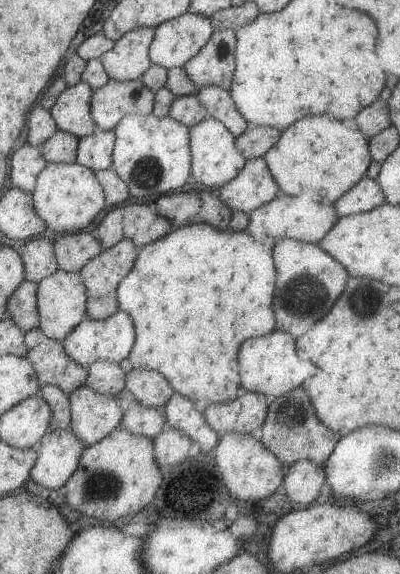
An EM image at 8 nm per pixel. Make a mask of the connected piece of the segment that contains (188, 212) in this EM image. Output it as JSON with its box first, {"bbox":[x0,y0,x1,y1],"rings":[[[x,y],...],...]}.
{"bbox":[154,191,233,231],"rings":[[[215,191],[171,192],[154,202],[156,213],[164,216],[173,228],[202,222],[220,231],[229,230],[233,211],[222,204]]]}

